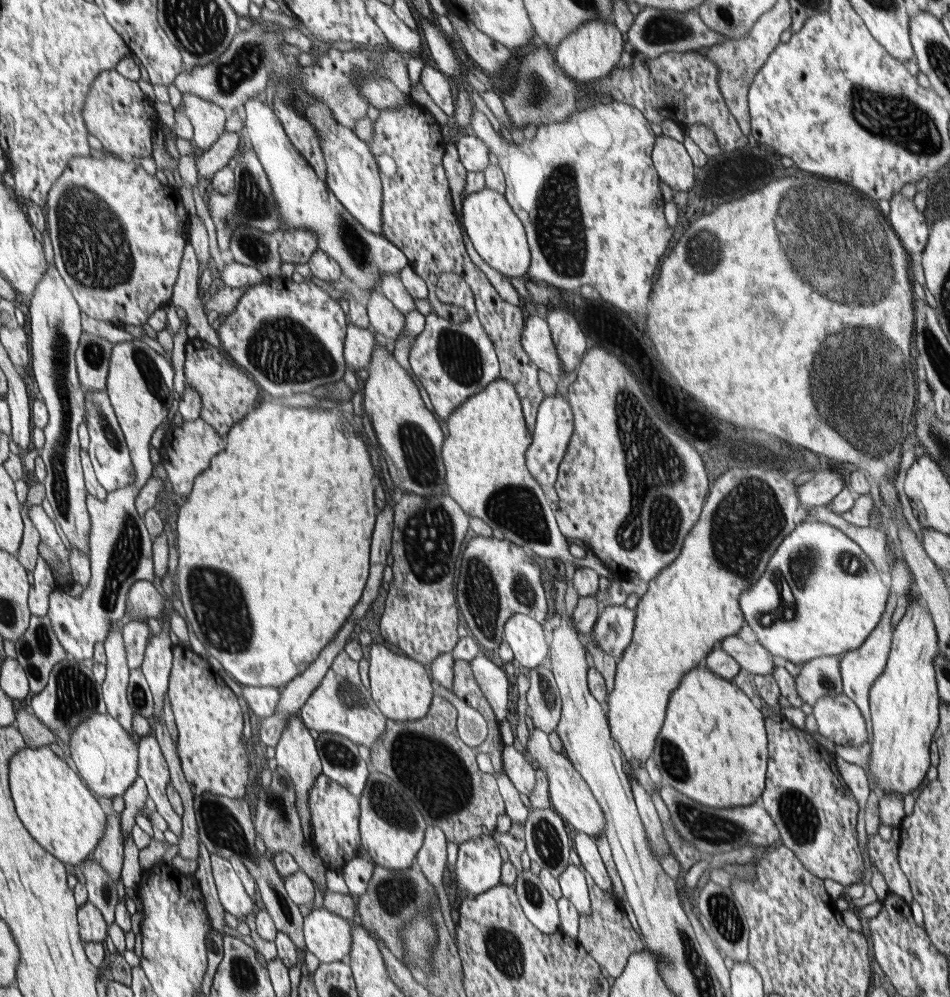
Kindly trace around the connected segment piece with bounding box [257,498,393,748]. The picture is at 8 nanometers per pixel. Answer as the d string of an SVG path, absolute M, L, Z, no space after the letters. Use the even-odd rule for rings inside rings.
M387 498L383 510L377 514L377 528L373 528L373 544L369 544L369 590L365 590L365 596L361 596L361 602L357 604L357 608L355 608L355 612L353 612L349 624L345 624L345 626L341 628L341 632L337 634L337 640L329 642L329 644L321 650L319 658L313 660L313 664L309 664L309 668L307 668L301 676L293 678L289 684L285 684L283 688L279 688L279 694L281 694L281 696L279 696L279 700L277 700L277 704L275 704L273 714L267 716L267 718L259 718L259 722L257 722L257 728L259 728L257 738L259 738L261 746L265 746L265 748L275 748L275 746L277 746L277 742L279 742L283 730L285 730L287 720L289 720L291 716L297 716L297 714L299 714L299 710L301 710L301 706L305 704L305 700L311 696L311 692L317 688L317 684L323 680L323 676L325 676L325 672L329 670L333 658L345 648L347 636L349 636L349 632L353 630L353 624L359 624L359 622L363 620L363 614L367 612L371 600L377 596L377 588L379 588L379 582L381 582L381 572L383 572L383 566L385 566L385 560L387 560L387 552L389 552L389 540L391 540L391 514L393 514L393 512L391 512L389 498Z

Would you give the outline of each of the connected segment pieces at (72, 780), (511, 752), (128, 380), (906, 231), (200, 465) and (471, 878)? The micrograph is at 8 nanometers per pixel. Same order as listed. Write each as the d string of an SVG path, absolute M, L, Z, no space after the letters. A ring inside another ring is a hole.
M49 746L21 748L9 758L9 794L13 798L21 826L65 864L79 864L85 860L101 836L105 834L105 816L95 798L89 794L85 782L57 758Z
M505 746L503 748L503 768L505 768L505 776L509 778L509 782L513 784L513 788L521 794L529 794L529 790L535 784L535 766L531 764L531 758L523 752L517 752L513 746Z
M137 338L131 342L113 344L111 350L105 392L109 394L109 402L131 452L133 482L107 492L105 500L87 492L85 506L91 526L87 542L91 566L89 584L75 598L57 588L51 590L47 596L47 616L51 620L51 628L67 656L75 662L89 664L95 646L103 644L111 632L113 622L125 616L125 600L131 584L135 584L137 580L149 580L155 584L151 562L151 534L145 528L143 516L135 508L135 498L153 474L149 444L151 436L157 426L167 418L167 408L173 402L173 370L169 364L171 362L167 362L153 348Z
M899 192L889 200L889 216L885 218L889 226L893 228L895 236L899 238L903 250L909 256L909 278L915 280L919 286L923 284L923 272L921 272L921 252L927 246L927 224L923 220L923 214L913 208L911 200L905 200L899 196Z
M201 418L183 420L181 426L169 422L169 430L165 434L165 440L163 440L163 446L159 448L159 452L161 452L161 464L167 472L167 480L171 482L173 492L177 492L179 496L189 496L189 492L193 490L195 478L201 472L205 472L209 468L209 462L213 460L213 456L217 456L223 450L225 450L223 440L217 434L217 430L213 426L209 426L207 422L203 422Z
M491 832L459 844L455 862L455 882L461 894L471 898L501 884L501 858Z

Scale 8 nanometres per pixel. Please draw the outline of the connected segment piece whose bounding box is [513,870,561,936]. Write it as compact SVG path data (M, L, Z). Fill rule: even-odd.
M529 870L521 872L515 878L515 896L525 912L525 918L543 934L551 936L559 932L559 910L557 900L553 900L547 890L541 886L539 876L531 874Z

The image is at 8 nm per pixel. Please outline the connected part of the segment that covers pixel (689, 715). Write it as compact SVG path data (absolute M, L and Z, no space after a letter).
M693 668L681 678L679 686L669 696L665 720L655 736L649 758L659 770L661 788L677 788L683 796L693 798L693 802L699 802L705 808L729 810L759 802L759 796L765 788L767 742L765 716L751 704L749 696L741 692L733 682L715 676L711 670Z

